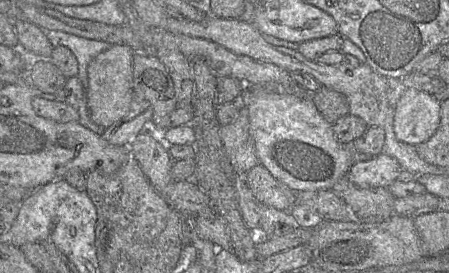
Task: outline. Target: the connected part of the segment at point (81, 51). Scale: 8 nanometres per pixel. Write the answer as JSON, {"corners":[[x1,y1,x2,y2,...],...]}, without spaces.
{"corners":[[46,31,48,38,55,47,69,48,78,61,78,74,86,93,88,89,87,68,89,63,101,52,109,49,111,44,100,40,91,40,62,31]]}

